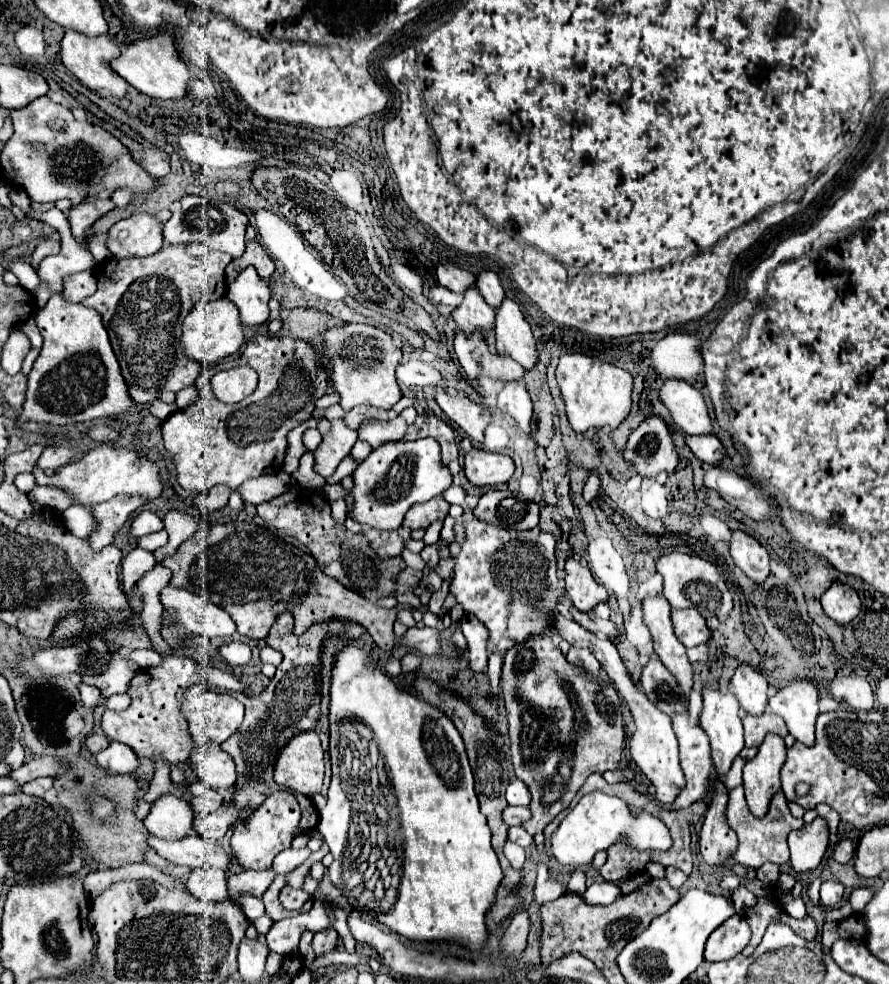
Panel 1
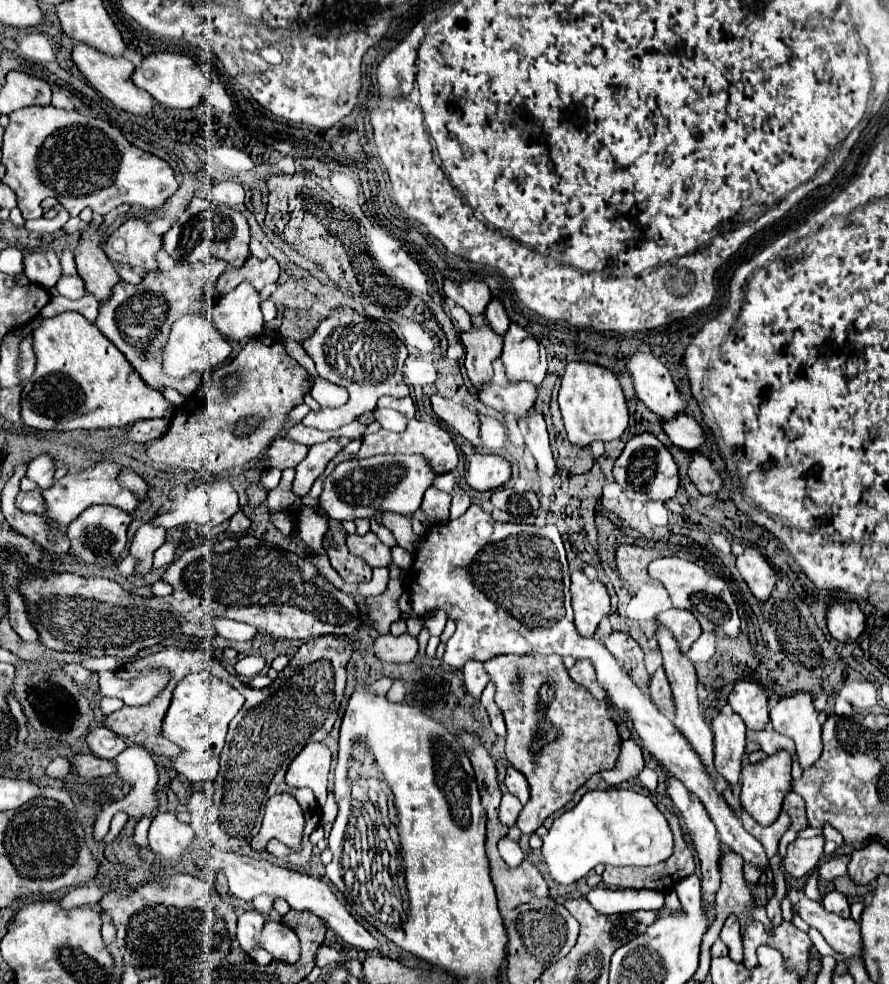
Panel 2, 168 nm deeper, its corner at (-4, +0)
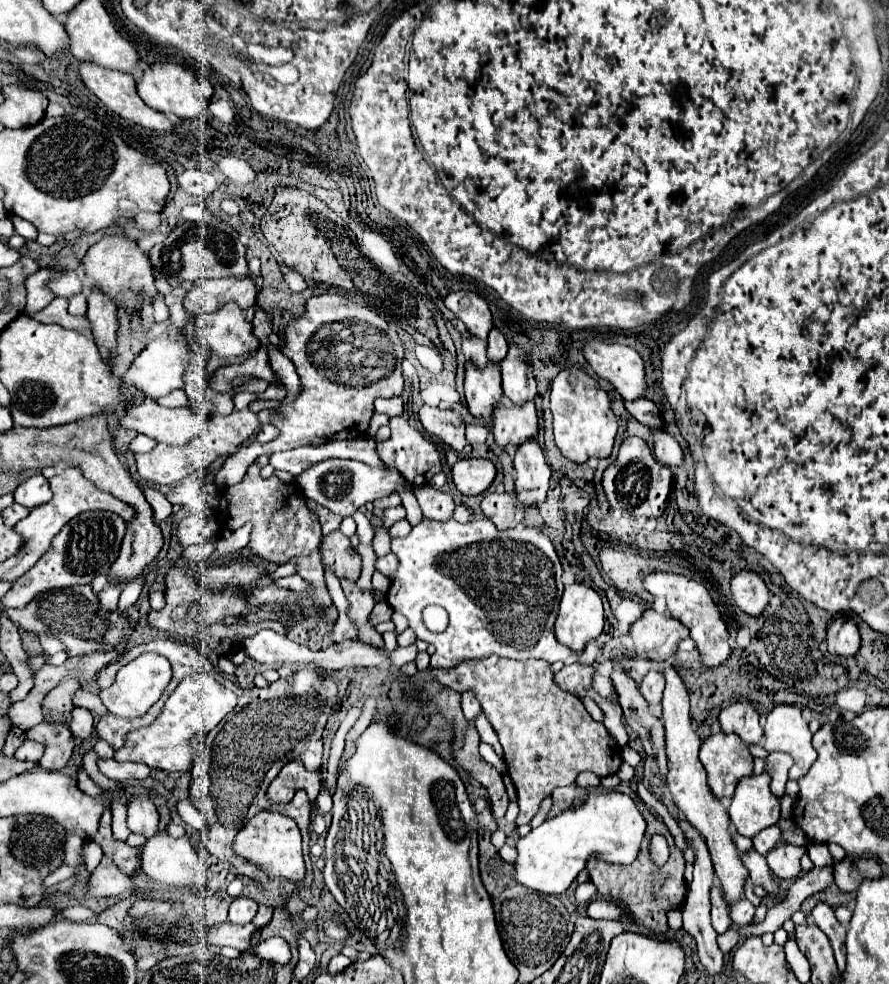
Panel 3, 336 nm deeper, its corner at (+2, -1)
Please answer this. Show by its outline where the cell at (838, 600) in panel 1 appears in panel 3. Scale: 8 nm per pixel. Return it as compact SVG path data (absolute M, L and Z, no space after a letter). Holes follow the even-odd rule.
M836 617L828 627L828 653L852 657L860 649L860 633L856 621L850 617Z

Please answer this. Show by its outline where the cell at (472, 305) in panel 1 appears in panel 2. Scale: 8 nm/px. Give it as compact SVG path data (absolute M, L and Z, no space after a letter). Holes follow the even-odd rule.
M490 324L472 326L468 332L460 334L462 344L466 346L466 372L472 380L472 386L478 390L482 384L492 380L492 362L502 352L502 336L498 336Z

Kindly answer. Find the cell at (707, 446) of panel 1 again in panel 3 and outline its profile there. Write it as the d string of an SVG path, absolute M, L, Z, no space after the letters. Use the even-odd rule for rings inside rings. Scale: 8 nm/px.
M642 397L642 399L638 399L638 401L626 401L624 407L626 407L626 411L628 411L636 421L648 425L650 429L652 429L652 427L658 427L658 429L664 427L662 417L660 417L660 409L658 409L650 399L644 399L644 397Z

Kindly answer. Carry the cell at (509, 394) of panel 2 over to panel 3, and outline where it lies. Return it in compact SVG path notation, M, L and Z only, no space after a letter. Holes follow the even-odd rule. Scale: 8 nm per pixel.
M534 403L522 407L496 407L492 413L492 435L500 447L520 447L522 443L536 439L538 415Z

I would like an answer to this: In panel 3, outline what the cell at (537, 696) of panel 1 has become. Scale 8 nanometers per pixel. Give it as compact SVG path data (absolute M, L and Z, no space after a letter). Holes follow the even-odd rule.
M486 657L464 661L452 669L430 669L440 685L454 691L472 691L482 705L482 713L494 727L504 749L508 775L516 787L520 815L516 825L536 815L536 803L542 803L556 787L572 785L580 771L594 771L598 777L614 775L622 763L620 745L610 737L600 721L594 721L578 697L564 693L554 683L548 661L512 661Z

